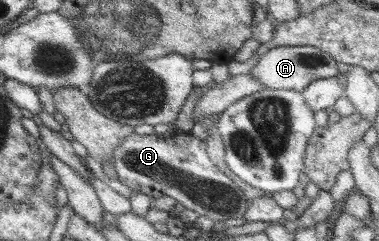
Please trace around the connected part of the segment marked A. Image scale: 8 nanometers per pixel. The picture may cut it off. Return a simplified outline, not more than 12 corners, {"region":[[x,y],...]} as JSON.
{"region":[[308,45],[270,49],[250,75],[264,89],[305,91],[338,63]]}

